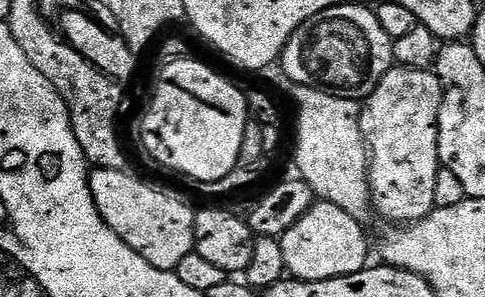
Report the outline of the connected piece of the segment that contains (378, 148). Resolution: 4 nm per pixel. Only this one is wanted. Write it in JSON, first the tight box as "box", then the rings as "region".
{"box":[362,65,442,225],"region":[[[395,65],[362,108],[372,207],[388,222],[398,223],[394,225],[418,223],[435,208],[442,93],[442,82],[433,70]]]}

